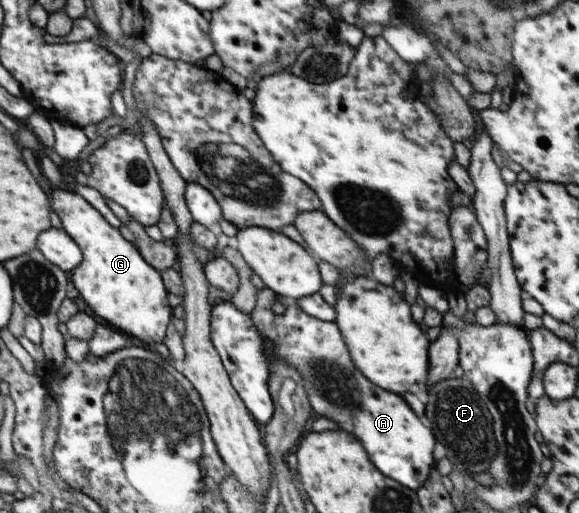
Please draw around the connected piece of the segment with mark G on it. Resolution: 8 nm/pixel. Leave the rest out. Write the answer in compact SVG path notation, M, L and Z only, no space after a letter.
M59 186L52 196L54 196L54 212L61 218L62 230L74 239L83 254L82 262L72 270L72 282L79 290L82 300L92 308L96 318L103 319L104 322L106 321L106 325L111 328L124 334L136 336L147 344L163 342L173 313L160 271L151 267L144 260L135 243L122 237L118 228L114 228L98 210L90 205L84 197L78 195L72 187Z

